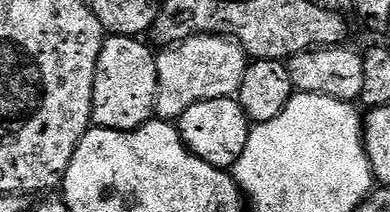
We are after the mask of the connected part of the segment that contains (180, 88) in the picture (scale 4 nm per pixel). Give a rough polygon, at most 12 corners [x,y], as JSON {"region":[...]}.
{"region":[[199,35],[156,55],[156,115],[235,96],[250,60]]}

